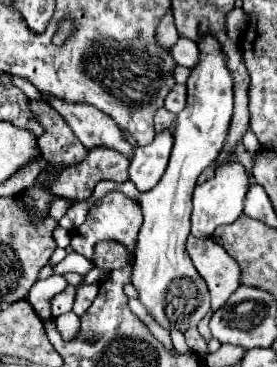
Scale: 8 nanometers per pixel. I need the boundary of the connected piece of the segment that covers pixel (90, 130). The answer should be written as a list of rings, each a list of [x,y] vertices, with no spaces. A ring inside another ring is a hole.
[[[50,96],[46,98],[52,108],[68,120],[68,126],[74,130],[78,140],[86,144],[86,148],[110,148],[128,158],[132,156],[134,146],[124,138],[122,130],[110,116],[90,104],[66,104],[62,100],[52,100]]]

